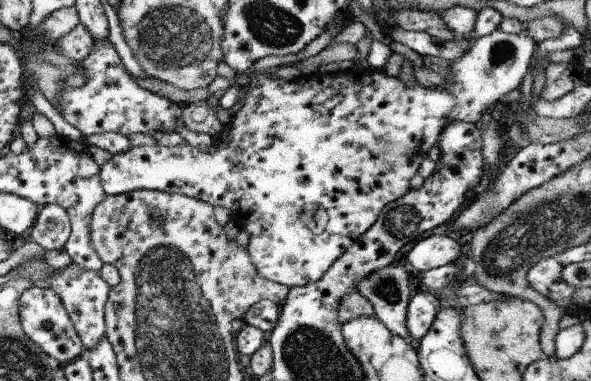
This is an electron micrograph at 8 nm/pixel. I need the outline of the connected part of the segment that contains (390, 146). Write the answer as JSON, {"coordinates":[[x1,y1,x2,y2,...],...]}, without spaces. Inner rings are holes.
{"coordinates":[[499,29,495,30,492,34,489,34,485,37,477,37,477,40,475,40,475,44,471,46,471,48,459,59,456,61,451,62,451,66,449,66,449,76,445,78,447,80,447,85,443,88,435,88,434,90,430,90,429,88,421,87,421,85,417,84,416,86,413,86,412,88,406,87,399,78,394,78,393,76,389,76,386,74,383,69,382,70,371,70,369,68,365,67,359,67,358,65,353,66,351,70,334,70,333,72,329,72,328,74,324,74,321,72,311,72,311,74,307,74,306,76,302,76,297,80,281,80,281,78,271,78,270,72,265,72,265,74,255,74,253,76,252,81,250,82,250,85,247,86,246,89,244,89,244,103,243,106,236,112,234,115,234,119,232,120,232,128,228,131,226,130,226,127,223,127,222,130,217,132,213,136,213,146,208,151,202,151,198,148,192,147,189,143,185,145,179,145,176,147,166,147,161,145,151,145,151,146,134,146,131,147,127,152,119,153,116,155,113,155,103,166,101,166,101,170,99,170,99,178,101,178,101,186,103,186,103,191,106,192,107,195,115,195,118,194,125,194,133,192,134,190,141,190,141,189,153,189,158,191,163,191,166,193,179,193,180,195,185,195,194,199,202,200,203,202,209,203,213,206,223,206,223,208,229,208,229,210,232,210,232,217,233,219,236,219,238,221,239,227,245,229,248,232,248,235,250,236,248,240,248,245,246,246,248,248,248,253,250,254,251,260,253,261,253,264,255,265,255,268,257,269,257,272,259,273,260,277,266,278,269,281,273,281,285,286,291,287,298,287,298,286,305,286,307,283,318,281,323,274,325,274,325,271,344,253,344,250,347,250,352,243,354,243,359,237,362,236,364,232,367,232,369,228,371,228,371,225,377,220,377,217,379,216,379,213,382,212,383,208,387,206,390,202,393,202,394,200,397,200,400,196,403,196,409,189,409,180,415,176,415,173,418,172,419,165,422,164,422,160,427,157,427,153,433,146,436,146,438,144,438,140,440,137,440,134,442,133,442,130,444,129,444,126,449,121,465,121,466,123,476,123,483,120,483,118,488,115,492,111,496,111,499,106,507,101,507,93,511,92,514,88,520,89,521,81,527,74,527,70,530,69,530,67,533,65,533,60,536,56,536,46,537,43,529,34,527,34,527,30,523,29,521,32,517,32,517,34,511,34,511,33,505,33,500,31],[305,204,317,204,317,206,321,206,321,208,325,208,325,212,331,212,331,216,329,216,329,220,327,220,327,226,325,226,325,230,323,230,323,236,319,234,313,234,307,226,303,226,301,222,299,222,299,214,303,212,303,206]]}

